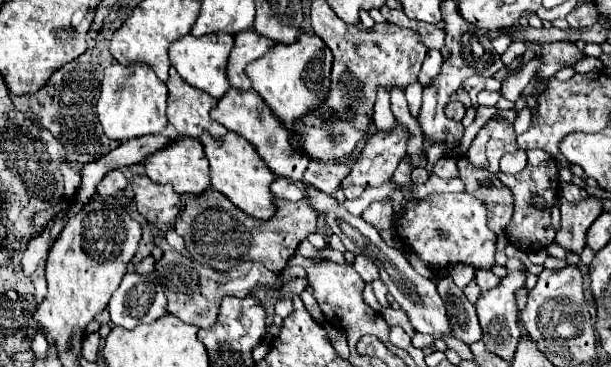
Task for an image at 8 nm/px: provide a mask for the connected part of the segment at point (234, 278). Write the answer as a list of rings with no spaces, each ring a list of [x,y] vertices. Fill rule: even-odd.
[[[166,253],[158,265],[158,273],[162,275],[162,283],[166,285],[166,297],[168,297],[168,313],[178,315],[184,323],[192,323],[196,327],[208,329],[216,325],[218,309],[222,303],[222,297],[248,297],[248,293],[254,288],[271,286],[283,282],[282,274],[276,275],[268,271],[262,263],[240,263],[232,271],[212,271],[210,267],[202,267],[200,263],[194,263],[192,259],[180,255],[180,253]],[[254,269],[258,269],[258,275],[254,275]]]

